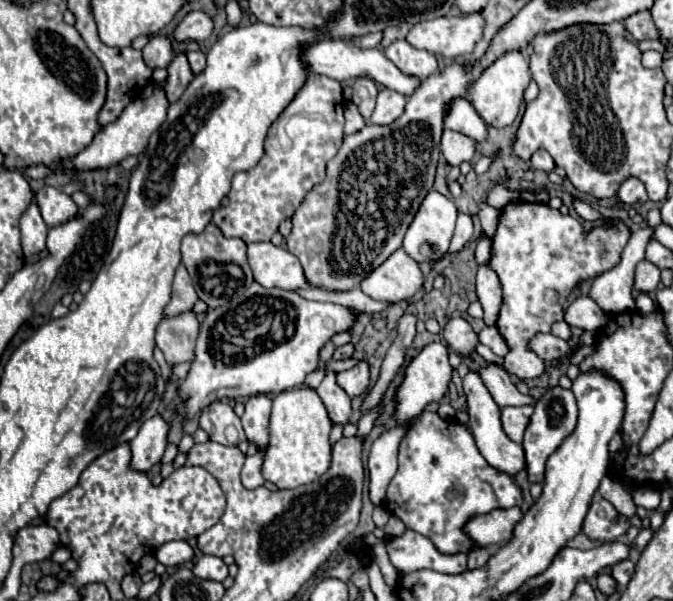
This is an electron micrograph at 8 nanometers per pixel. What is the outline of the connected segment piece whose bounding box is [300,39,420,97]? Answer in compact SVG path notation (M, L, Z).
M316 39L312 43L306 43L300 51L300 59L306 65L308 71L320 73L326 77L332 77L336 81L348 81L348 79L358 79L358 77L370 77L376 83L394 89L398 93L404 93L406 97L414 93L414 89L420 85L414 77L408 77L400 73L400 69L384 57L382 51L378 49L360 49L352 41L332 41L332 39Z

